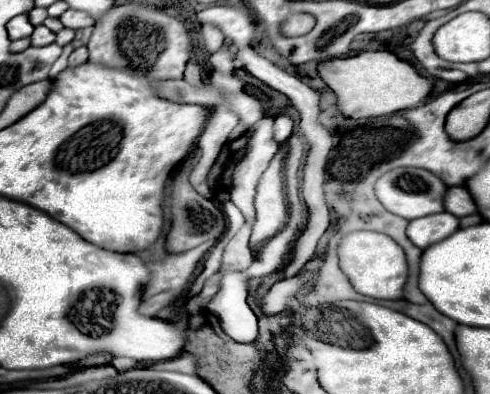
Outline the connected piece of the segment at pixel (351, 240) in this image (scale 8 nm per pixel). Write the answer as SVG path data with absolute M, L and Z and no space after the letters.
M353 231L347 233L339 247L337 247L337 257L339 257L339 267L351 281L357 293L373 297L373 299L401 299L403 297L403 285L407 281L407 261L403 259L403 249L387 235L375 233L375 231Z

